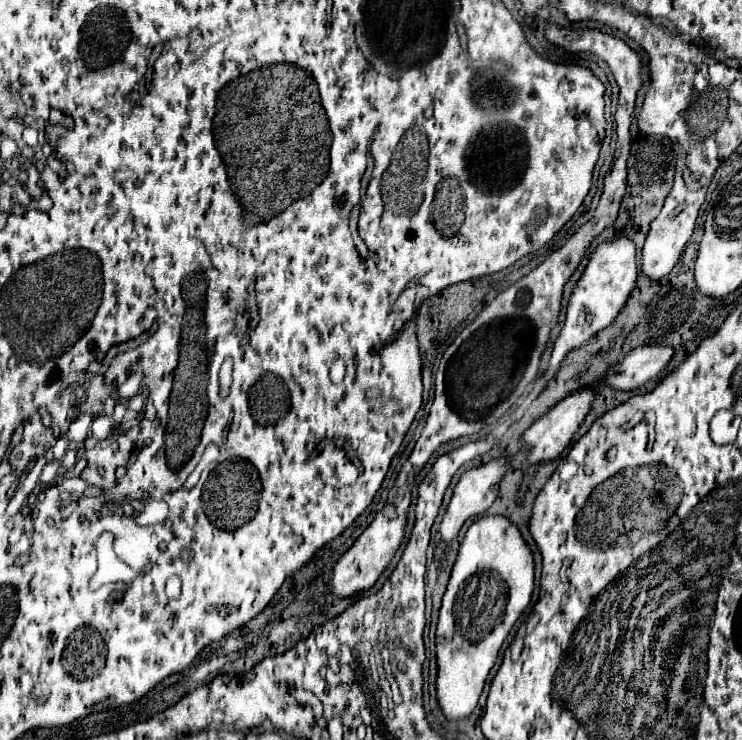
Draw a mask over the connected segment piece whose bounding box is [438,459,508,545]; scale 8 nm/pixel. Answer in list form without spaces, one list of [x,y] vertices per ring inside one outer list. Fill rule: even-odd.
[[[496,459],[496,461],[490,461],[490,463],[482,465],[482,467],[472,467],[460,477],[458,485],[454,487],[454,495],[450,499],[448,511],[446,511],[446,515],[444,515],[444,519],[440,523],[440,529],[438,529],[438,541],[440,543],[446,543],[446,545],[454,543],[456,537],[458,537],[460,527],[464,525],[464,521],[470,519],[470,517],[482,515],[494,503],[494,499],[498,495],[498,483],[500,483],[502,475],[506,473],[506,469],[508,469],[508,463],[504,459]]]

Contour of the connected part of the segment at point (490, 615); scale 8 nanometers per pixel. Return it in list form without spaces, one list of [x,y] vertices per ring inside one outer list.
[[[480,517],[460,545],[450,583],[442,597],[436,629],[436,697],[448,719],[468,717],[510,629],[534,591],[534,557],[518,527],[506,517]]]

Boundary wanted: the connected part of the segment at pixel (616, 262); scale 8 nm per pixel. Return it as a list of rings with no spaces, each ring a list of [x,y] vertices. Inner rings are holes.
[[[618,237],[618,239],[612,239],[604,245],[600,245],[594,251],[582,279],[576,283],[574,293],[570,297],[570,305],[568,305],[568,311],[566,311],[566,321],[564,321],[564,327],[562,327],[562,331],[560,331],[556,343],[554,343],[554,351],[552,351],[552,359],[548,363],[548,369],[542,375],[542,379],[538,381],[540,387],[544,387],[550,379],[556,377],[556,373],[560,369],[560,363],[564,361],[564,357],[572,349],[578,349],[578,347],[586,345],[598,331],[610,327],[616,321],[616,317],[620,315],[620,311],[628,303],[632,291],[636,289],[636,277],[638,277],[636,249],[634,249],[634,243],[630,239]]]

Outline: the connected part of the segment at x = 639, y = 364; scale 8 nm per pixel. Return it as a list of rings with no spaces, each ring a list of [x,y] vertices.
[[[644,345],[632,349],[622,363],[608,371],[608,385],[620,391],[636,391],[654,381],[674,357],[672,347]]]

